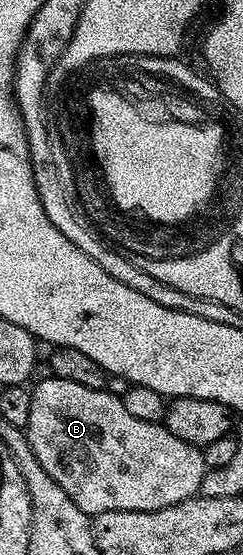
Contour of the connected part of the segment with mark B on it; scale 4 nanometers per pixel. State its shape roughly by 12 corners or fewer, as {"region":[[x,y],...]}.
{"region":[[30,387],[38,463],[89,516],[199,494],[200,447],[118,393]]}

